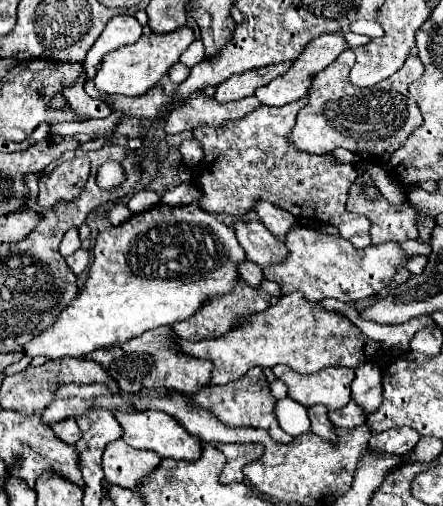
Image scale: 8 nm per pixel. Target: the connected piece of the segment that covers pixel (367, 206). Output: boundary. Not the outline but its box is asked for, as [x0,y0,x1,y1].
[346,181,418,245]

